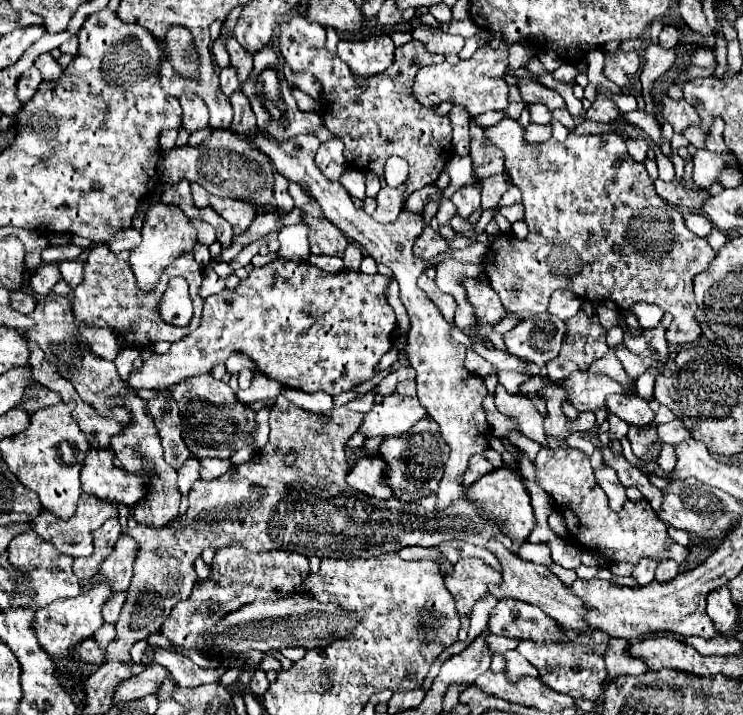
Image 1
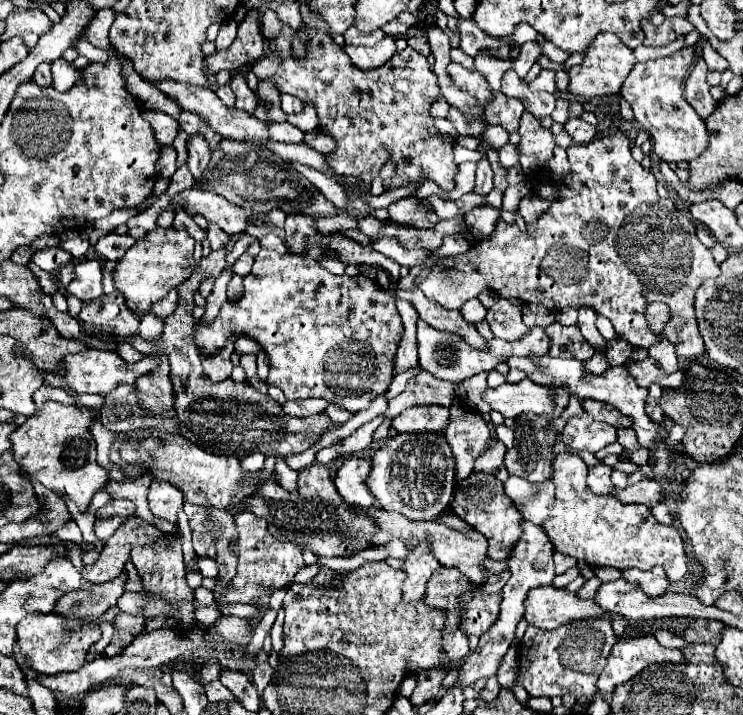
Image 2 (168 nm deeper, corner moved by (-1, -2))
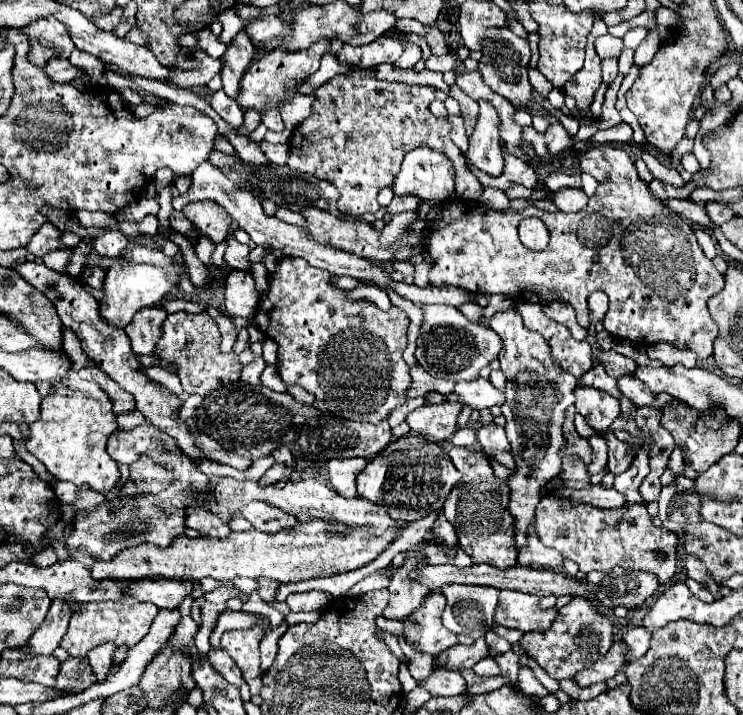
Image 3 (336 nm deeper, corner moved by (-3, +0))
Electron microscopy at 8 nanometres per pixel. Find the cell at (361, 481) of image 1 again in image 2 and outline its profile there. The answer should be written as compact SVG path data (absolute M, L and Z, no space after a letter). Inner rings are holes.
M350 456L338 470L334 478L334 486L348 504L360 508L370 508L376 504L376 498L366 486L366 478L370 470L372 470L372 462L358 456Z

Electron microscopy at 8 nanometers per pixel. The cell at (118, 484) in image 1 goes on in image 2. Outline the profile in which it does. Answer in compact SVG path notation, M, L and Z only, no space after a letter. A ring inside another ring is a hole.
M154 480L150 484L148 504L150 504L150 512L154 516L176 522L176 518L178 518L176 514L178 514L178 508L184 504L184 496L180 494L180 490L176 490L176 486Z

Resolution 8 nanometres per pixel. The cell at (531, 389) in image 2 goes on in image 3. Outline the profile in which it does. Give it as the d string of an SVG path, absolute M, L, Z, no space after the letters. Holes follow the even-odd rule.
M478 378L472 382L456 382L454 390L446 396L448 402L462 402L474 410L492 408L494 404L502 404L504 392L496 390L488 380Z

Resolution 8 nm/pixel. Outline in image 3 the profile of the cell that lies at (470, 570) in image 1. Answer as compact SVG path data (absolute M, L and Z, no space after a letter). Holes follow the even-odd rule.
M436 590L434 594L426 596L426 602L422 608L418 608L418 612L404 620L404 638L412 648L416 648L416 652L436 658L444 650L458 644L456 634L450 634L440 620L444 606L446 600L442 592Z

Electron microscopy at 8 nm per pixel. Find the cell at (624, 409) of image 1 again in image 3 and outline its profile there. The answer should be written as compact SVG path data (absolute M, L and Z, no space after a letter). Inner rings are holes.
M576 386L574 388L576 396L576 412L580 412L588 426L596 430L596 434L604 434L610 424L620 416L620 400L600 392L592 386Z

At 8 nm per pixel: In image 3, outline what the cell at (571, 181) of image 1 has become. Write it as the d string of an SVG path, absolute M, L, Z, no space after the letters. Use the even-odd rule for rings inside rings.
M612 144L592 146L580 158L580 170L594 176L600 186L590 198L588 206L574 214L550 214L540 208L526 208L522 212L498 212L480 202L462 198L442 202L438 206L440 212L428 226L428 238L424 240L424 248L432 258L430 284L454 284L474 294L502 294L514 302L536 300L538 304L548 304L562 300L576 310L578 324L584 328L590 326L586 300L592 292L602 290L610 298L604 328L614 338L630 340L636 344L670 342L676 348L692 350L700 360L706 360L712 354L712 346L718 336L718 324L712 320L712 316L708 316L706 302L710 296L724 288L724 276L716 270L712 260L704 256L692 226L678 214L666 212L666 208L662 208L662 200L656 198L638 178L634 162L624 150ZM528 216L540 218L550 232L550 244L542 252L528 250L518 238L518 222Z

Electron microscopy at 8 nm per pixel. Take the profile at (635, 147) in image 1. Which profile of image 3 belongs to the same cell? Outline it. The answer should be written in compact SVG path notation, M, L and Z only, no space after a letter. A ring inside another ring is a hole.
M648 150L642 152L642 160L644 160L646 166L652 170L652 174L654 174L658 180L662 180L664 184L672 184L672 186L676 186L676 188L684 188L684 186L686 186L686 182L682 180L682 176L678 174L678 170L676 170L674 166L672 166L672 168L662 166Z

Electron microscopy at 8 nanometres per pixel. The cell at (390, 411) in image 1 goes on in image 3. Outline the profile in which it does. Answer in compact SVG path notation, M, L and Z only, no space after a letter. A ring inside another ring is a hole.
M460 402L428 404L408 414L406 422L418 436L432 442L444 442L456 432L456 420L462 410Z

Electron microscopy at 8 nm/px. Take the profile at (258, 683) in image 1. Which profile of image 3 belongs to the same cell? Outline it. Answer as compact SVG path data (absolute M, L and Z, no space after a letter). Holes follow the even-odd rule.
M286 620L278 626L278 628L272 628L260 642L260 658L262 658L262 670L268 670L270 664L274 662L276 658L276 652L278 652L278 640L282 638L282 634L286 632L288 624Z

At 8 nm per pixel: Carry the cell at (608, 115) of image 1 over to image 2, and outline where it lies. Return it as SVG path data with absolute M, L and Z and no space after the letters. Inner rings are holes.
M570 118L566 124L564 124L566 132L574 138L574 142L578 144L586 144L588 140L594 140L598 130L596 130L596 124L588 124L584 122L582 118Z

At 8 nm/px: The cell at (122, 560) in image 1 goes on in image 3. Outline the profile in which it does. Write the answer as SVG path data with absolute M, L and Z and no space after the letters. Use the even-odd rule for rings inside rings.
M52 600L44 624L28 640L28 652L32 656L52 656L52 652L60 646L60 640L68 628L68 620L70 606L62 600Z

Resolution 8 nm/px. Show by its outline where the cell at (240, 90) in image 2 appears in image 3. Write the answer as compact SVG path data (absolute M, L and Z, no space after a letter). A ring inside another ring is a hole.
M238 32L238 36L232 40L232 44L228 46L228 50L222 56L222 90L234 98L238 92L238 82L242 80L242 72L246 72L246 68L250 66L254 56L254 46L250 42L248 36L244 36L244 32Z

